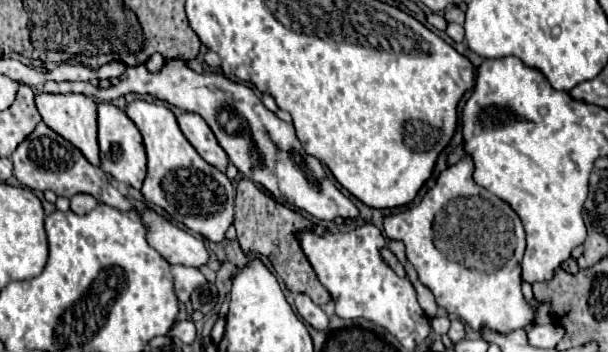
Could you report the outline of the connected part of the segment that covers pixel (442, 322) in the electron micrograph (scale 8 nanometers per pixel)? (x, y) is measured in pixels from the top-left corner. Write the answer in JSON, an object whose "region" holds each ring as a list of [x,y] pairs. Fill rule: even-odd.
{"region":[[[447,316],[431,318],[431,328],[433,328],[433,332],[437,332],[439,336],[447,334],[447,332],[449,332],[449,326],[451,326],[451,322],[449,322],[449,318],[447,318]]]}

